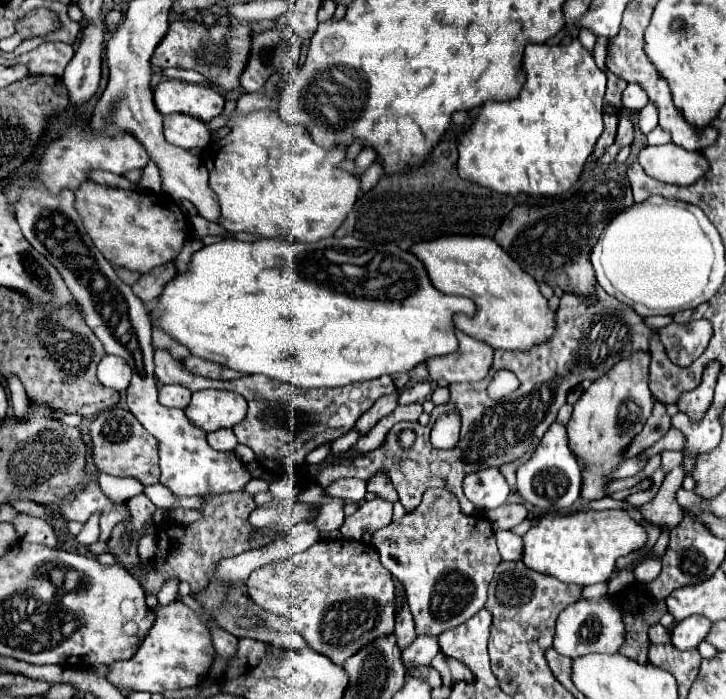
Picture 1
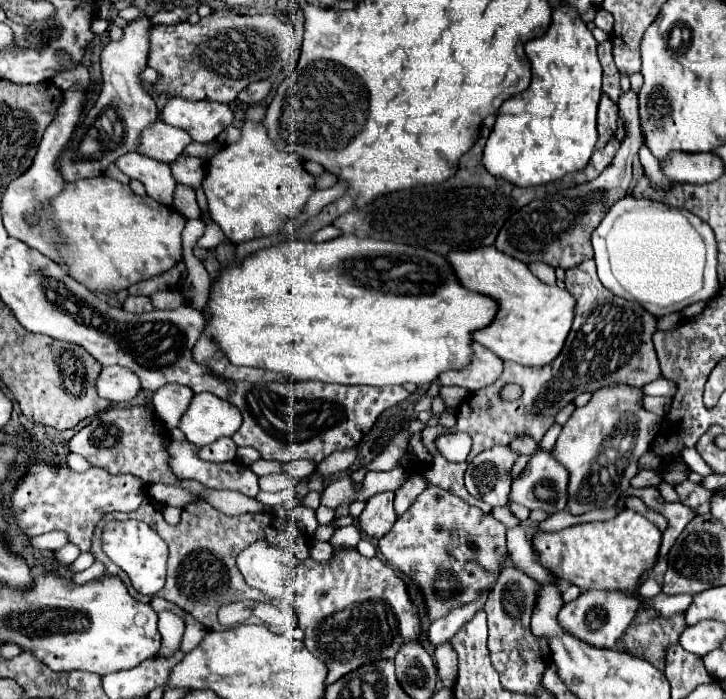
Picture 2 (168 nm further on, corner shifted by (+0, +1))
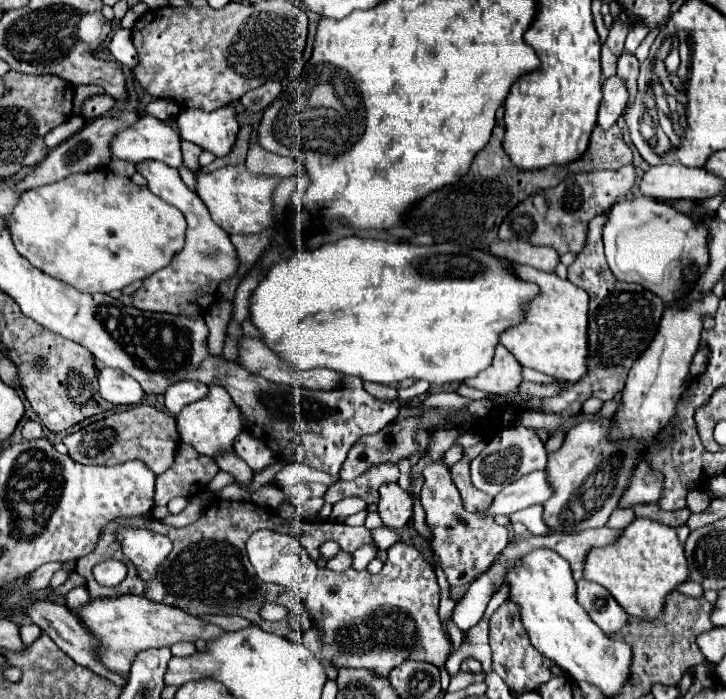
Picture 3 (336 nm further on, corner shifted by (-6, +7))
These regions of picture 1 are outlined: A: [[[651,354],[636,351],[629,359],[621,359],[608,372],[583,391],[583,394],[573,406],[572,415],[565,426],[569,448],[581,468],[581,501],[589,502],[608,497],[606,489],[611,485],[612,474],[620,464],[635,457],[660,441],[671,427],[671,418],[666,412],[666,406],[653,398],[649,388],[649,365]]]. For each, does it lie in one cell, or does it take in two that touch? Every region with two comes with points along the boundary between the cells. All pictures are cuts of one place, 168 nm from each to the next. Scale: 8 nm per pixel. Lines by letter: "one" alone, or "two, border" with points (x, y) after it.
A: two, border (655, 400), (649, 417), (625, 451), (627, 458)

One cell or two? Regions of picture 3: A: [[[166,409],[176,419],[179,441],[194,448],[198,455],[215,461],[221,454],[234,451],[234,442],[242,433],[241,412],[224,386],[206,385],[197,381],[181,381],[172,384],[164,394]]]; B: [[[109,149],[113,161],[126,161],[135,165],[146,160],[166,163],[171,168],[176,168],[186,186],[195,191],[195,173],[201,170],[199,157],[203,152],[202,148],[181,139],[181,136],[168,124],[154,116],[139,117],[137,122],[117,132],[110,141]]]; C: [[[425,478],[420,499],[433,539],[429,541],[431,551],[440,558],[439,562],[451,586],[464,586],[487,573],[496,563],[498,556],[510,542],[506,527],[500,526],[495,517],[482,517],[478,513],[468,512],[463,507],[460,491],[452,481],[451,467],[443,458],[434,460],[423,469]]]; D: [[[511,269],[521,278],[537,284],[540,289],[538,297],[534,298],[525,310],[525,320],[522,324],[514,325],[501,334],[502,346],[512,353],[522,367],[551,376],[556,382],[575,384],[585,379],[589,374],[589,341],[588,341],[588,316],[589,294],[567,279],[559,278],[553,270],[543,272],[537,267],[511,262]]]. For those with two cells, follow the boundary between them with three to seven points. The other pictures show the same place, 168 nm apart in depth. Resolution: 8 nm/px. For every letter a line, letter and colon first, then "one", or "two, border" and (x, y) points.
A: two, border (209, 385), (208, 391), (203, 398), (187, 404), (175, 417)
B: two, border (181, 139), (179, 148), (182, 154), (182, 161), (194, 173)
C: one
D: one

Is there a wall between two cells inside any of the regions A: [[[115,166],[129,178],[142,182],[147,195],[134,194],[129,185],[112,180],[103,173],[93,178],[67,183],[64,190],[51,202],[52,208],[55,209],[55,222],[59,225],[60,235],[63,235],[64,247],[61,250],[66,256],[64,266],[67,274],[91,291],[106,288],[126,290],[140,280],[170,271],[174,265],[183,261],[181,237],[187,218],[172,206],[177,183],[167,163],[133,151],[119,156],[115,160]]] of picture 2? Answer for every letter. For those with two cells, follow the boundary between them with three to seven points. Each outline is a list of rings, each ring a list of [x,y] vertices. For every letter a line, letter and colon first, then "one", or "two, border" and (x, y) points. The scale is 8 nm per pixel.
A: two, border (146, 195), (160, 203), (171, 205)

